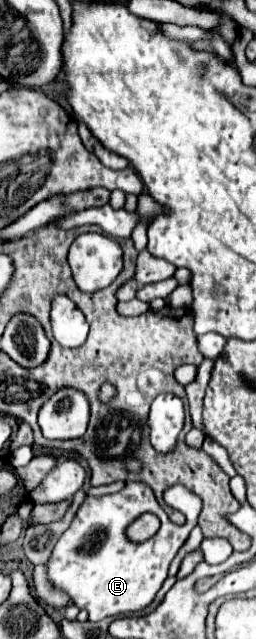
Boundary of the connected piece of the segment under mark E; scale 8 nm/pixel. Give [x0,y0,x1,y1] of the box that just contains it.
[46,481,202,621]

